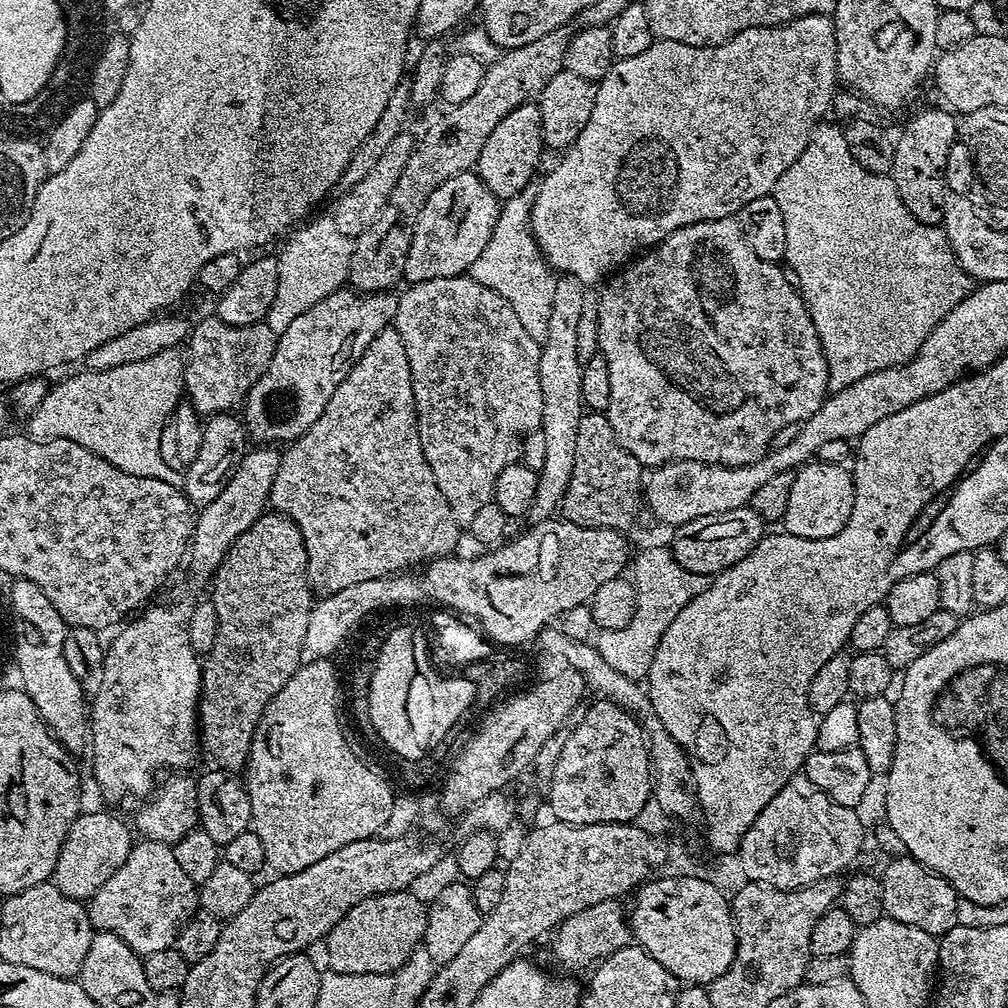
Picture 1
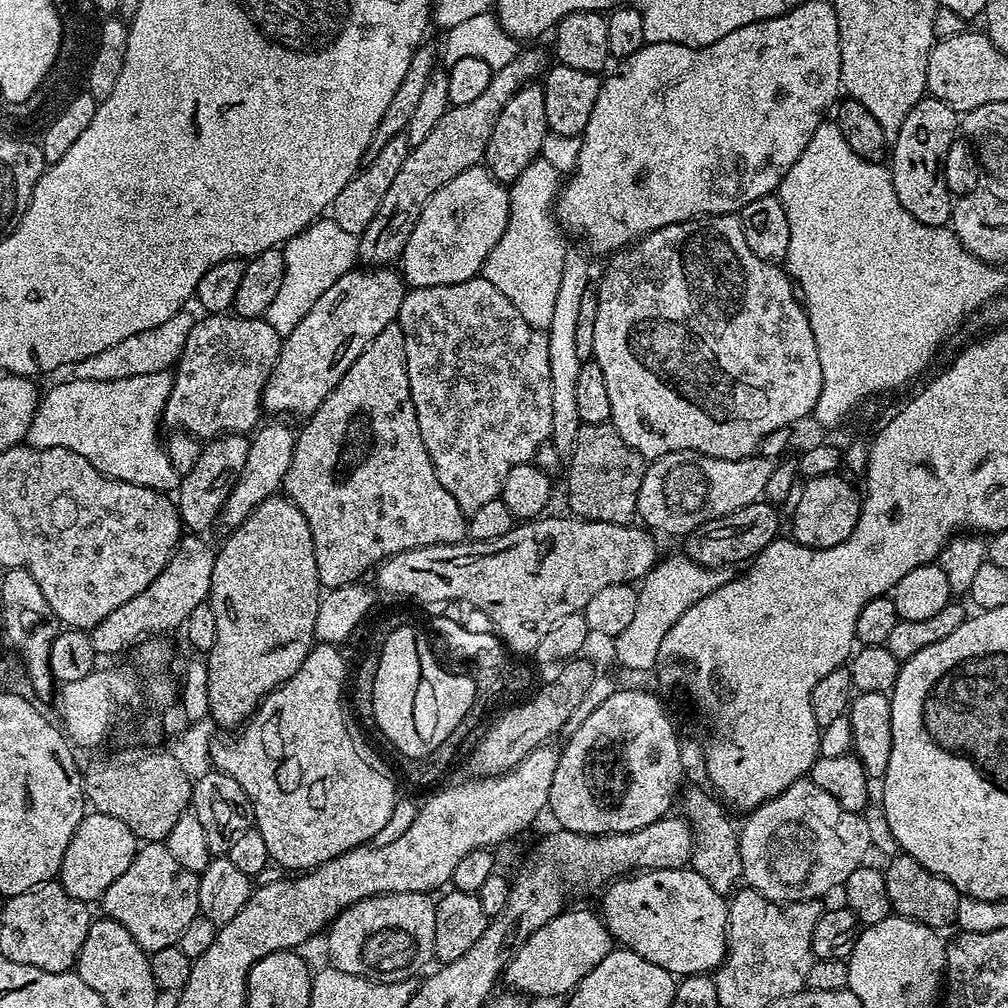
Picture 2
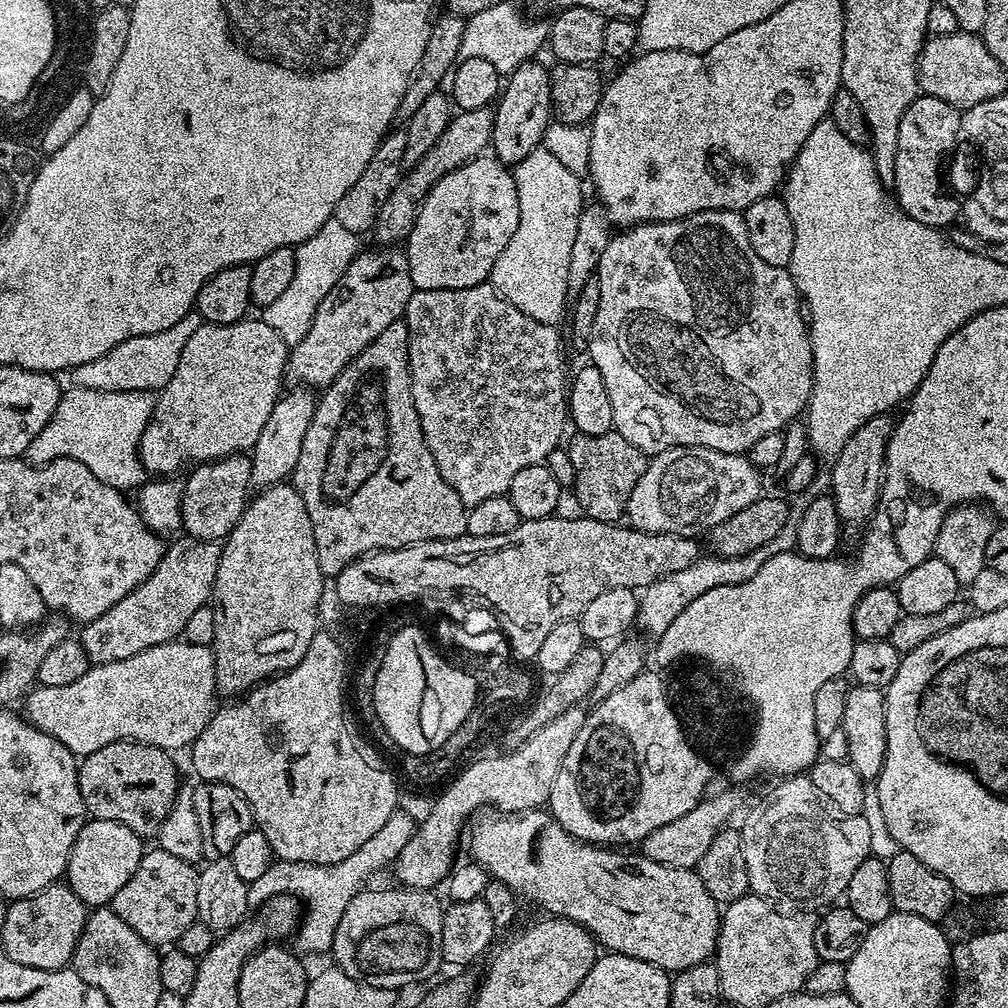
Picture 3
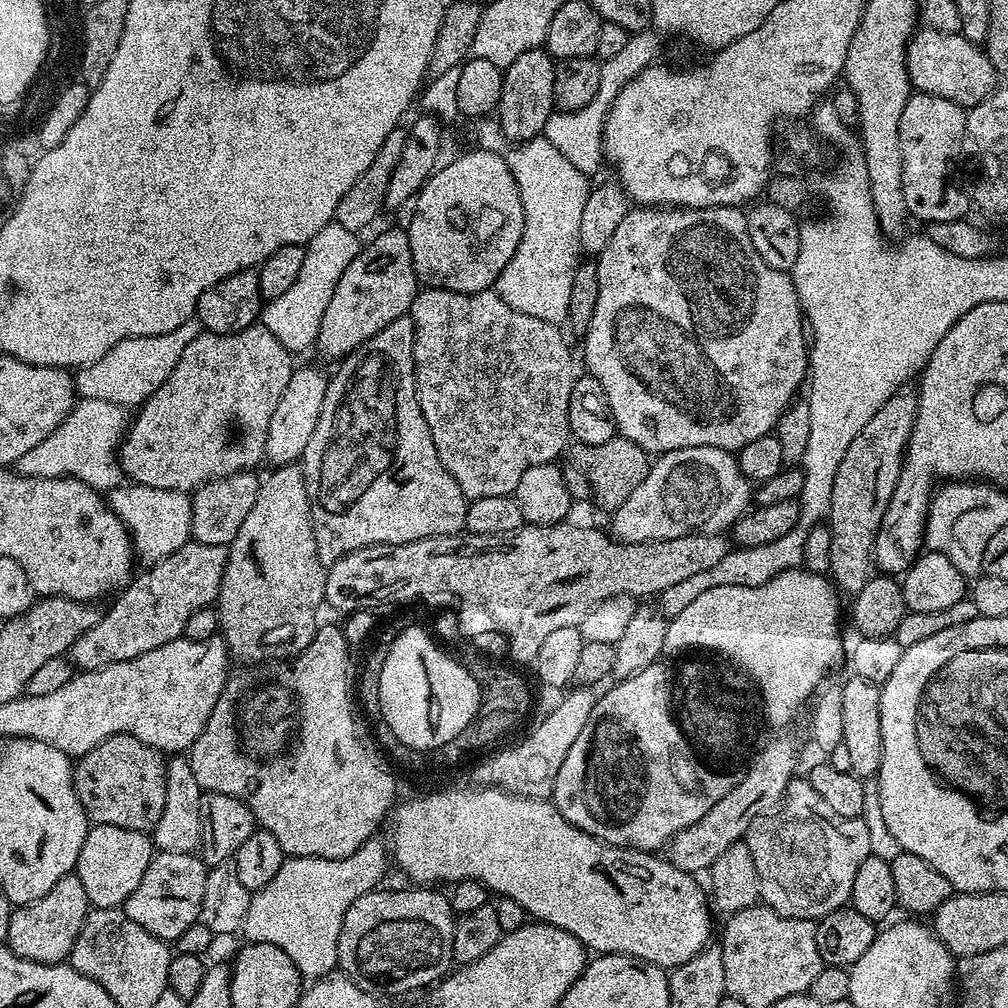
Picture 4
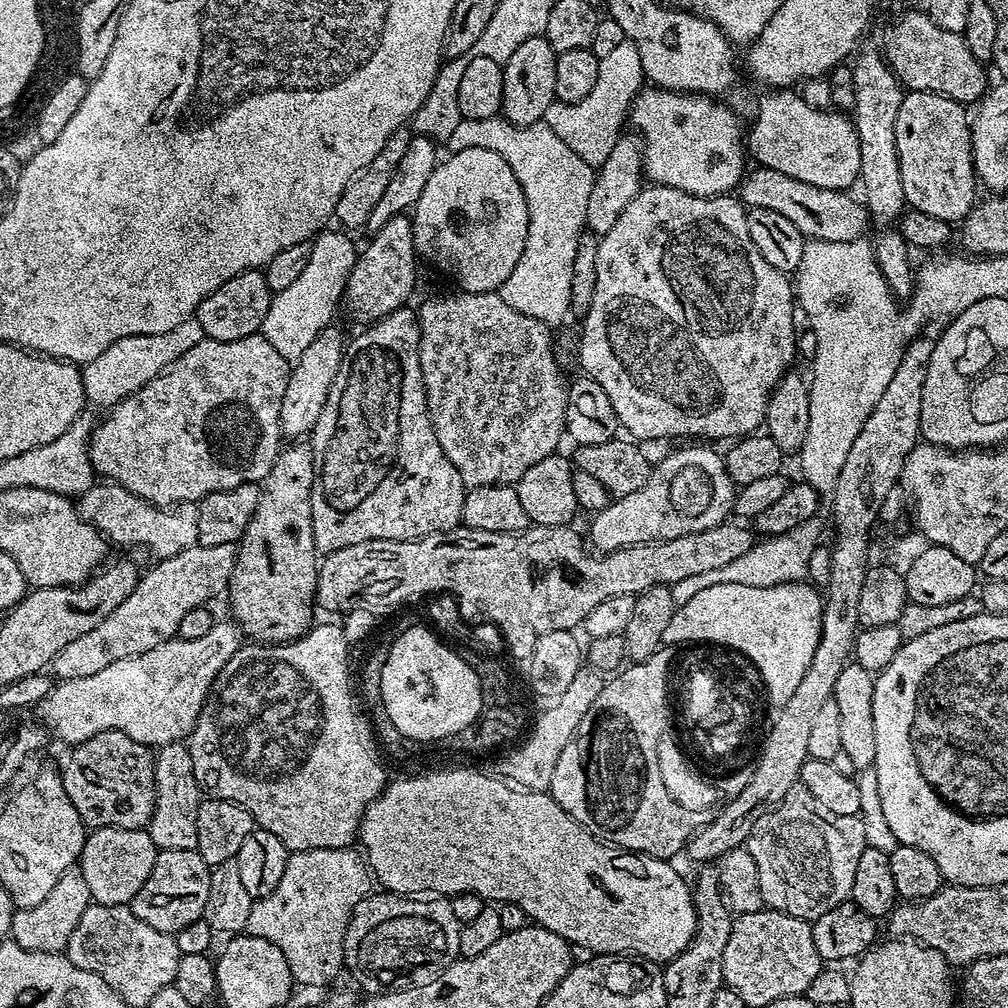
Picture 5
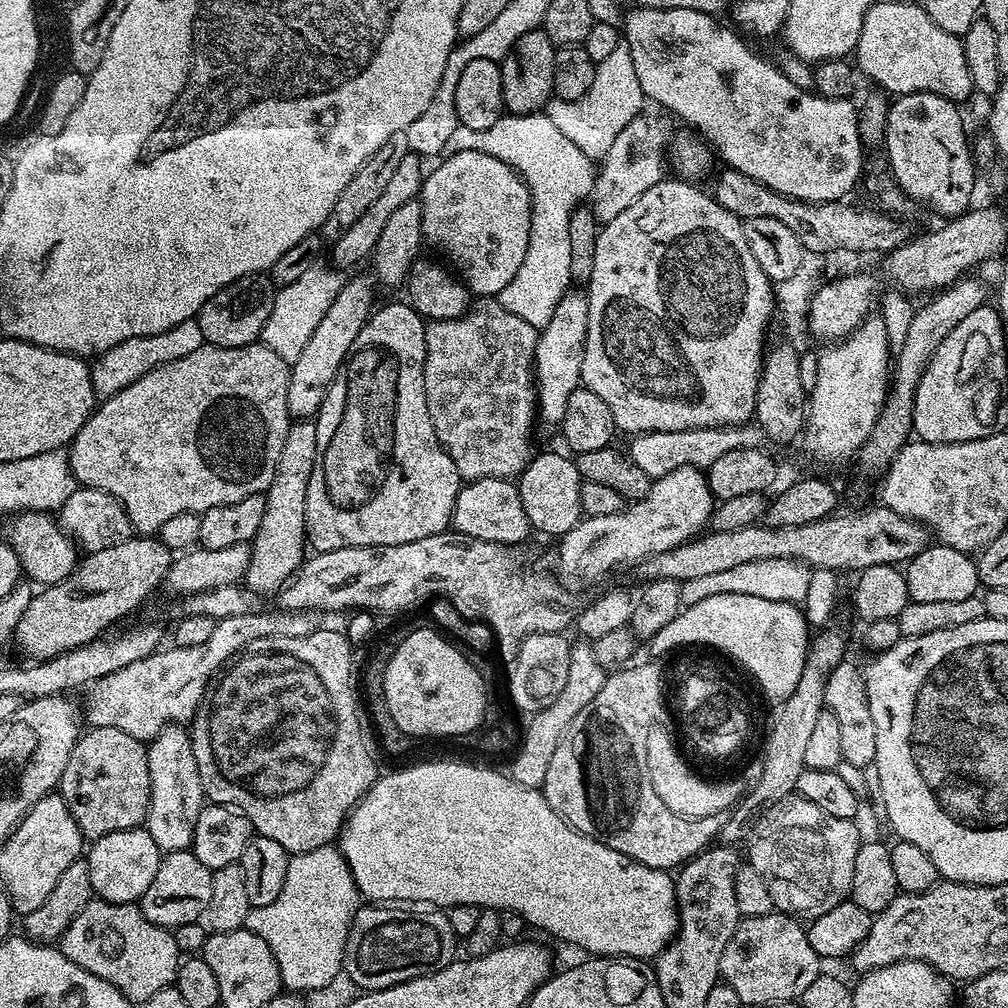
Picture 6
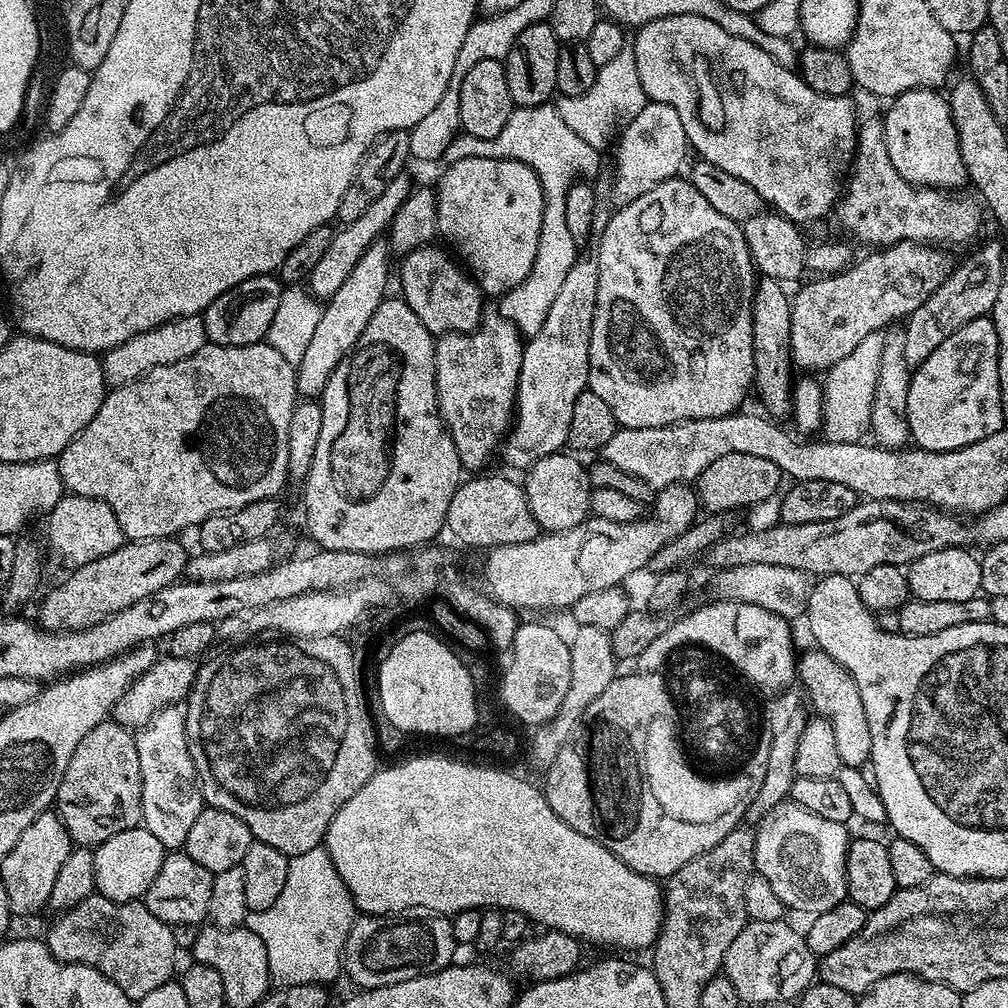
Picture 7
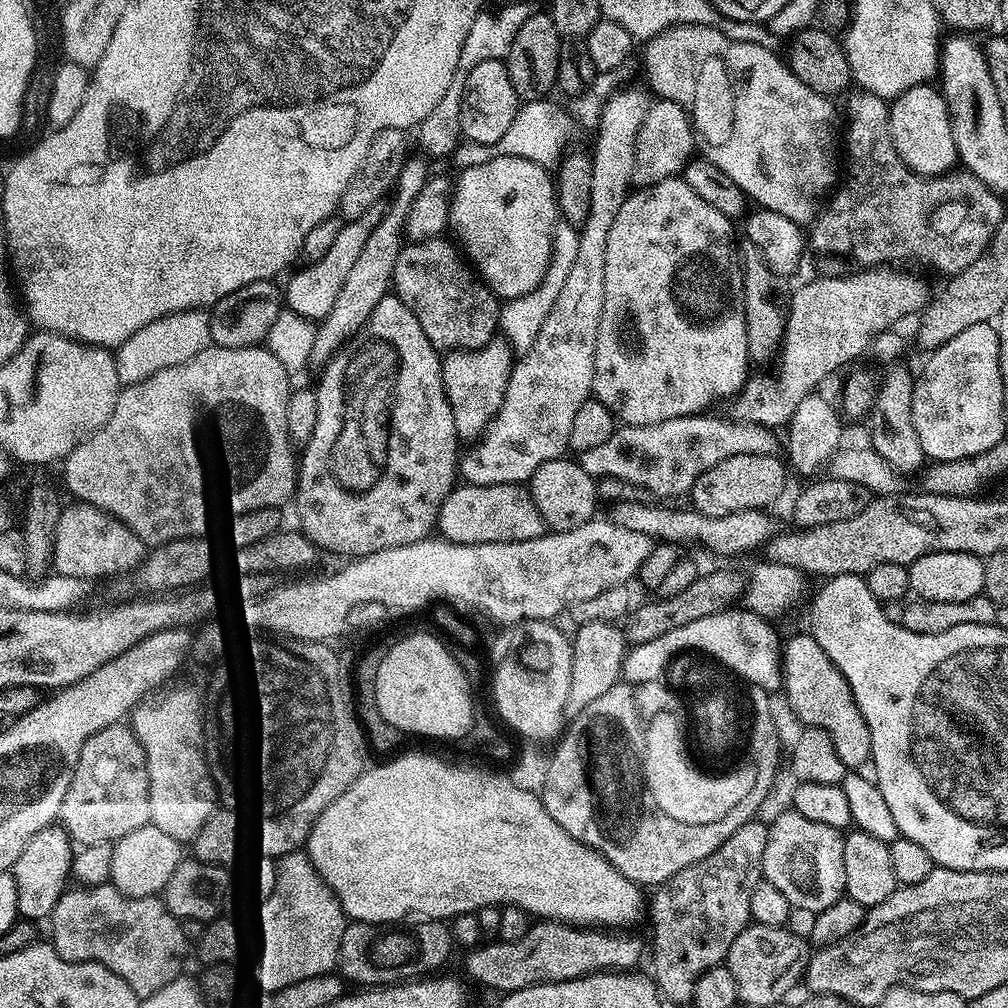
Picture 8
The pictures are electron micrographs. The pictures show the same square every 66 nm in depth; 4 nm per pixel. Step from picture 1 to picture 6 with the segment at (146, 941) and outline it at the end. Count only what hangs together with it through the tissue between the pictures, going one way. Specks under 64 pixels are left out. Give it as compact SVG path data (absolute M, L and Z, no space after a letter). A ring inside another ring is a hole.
M190 850L167 853L158 866L158 874L154 874L154 882L150 882L146 894L140 896L138 907L141 914L159 928L169 930L200 920L210 906L212 873L213 869L202 866Z

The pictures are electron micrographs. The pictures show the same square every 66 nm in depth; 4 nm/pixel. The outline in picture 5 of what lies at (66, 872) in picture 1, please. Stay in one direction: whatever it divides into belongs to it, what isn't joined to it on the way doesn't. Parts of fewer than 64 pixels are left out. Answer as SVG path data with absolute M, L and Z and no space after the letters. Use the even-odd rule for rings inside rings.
M93 828L84 837L78 867L90 894L97 904L131 905L134 894L142 890L142 882L154 870L157 846L142 828Z

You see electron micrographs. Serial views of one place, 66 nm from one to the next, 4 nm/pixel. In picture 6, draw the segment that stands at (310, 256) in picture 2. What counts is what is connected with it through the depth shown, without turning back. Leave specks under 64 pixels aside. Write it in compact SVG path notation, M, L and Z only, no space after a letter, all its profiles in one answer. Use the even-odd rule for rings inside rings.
M321 262L310 266L310 270L306 270L306 274L299 276L295 282L283 285L275 293L273 309L262 326L259 339L290 366L301 356L307 340L314 335L318 322L322 322L326 310L330 310L330 302L338 298L338 290L345 282L345 277L335 267L327 268L326 264Z

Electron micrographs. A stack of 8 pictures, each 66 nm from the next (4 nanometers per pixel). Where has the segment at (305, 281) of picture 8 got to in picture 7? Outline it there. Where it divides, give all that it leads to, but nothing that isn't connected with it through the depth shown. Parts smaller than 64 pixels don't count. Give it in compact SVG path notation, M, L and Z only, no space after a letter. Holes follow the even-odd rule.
M407 171L398 173L394 182L390 182L390 186L386 186L386 190L382 190L379 198L364 213L358 218L354 218L354 222L343 225L339 229L341 232L337 231L333 235L326 255L318 261L318 266L314 266L314 270L308 275L306 281L307 291L311 292L313 296L317 298L332 296L334 290L338 290L338 286L342 286L342 282L346 282L350 270L354 270L354 265L358 263L358 258L362 258L362 254L366 254L366 246L370 246L375 240L381 239L392 227L394 214L398 214L402 202L406 202L406 198L414 187L414 181L408 175Z

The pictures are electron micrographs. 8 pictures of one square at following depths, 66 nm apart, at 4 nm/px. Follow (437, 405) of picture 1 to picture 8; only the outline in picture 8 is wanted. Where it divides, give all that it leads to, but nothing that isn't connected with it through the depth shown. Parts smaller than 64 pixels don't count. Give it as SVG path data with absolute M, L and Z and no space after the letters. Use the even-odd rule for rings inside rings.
M494 338L481 348L452 350L443 357L444 389L454 414L456 434L461 441L475 441L484 435L484 430L504 401L506 386L514 363L514 353L508 341Z

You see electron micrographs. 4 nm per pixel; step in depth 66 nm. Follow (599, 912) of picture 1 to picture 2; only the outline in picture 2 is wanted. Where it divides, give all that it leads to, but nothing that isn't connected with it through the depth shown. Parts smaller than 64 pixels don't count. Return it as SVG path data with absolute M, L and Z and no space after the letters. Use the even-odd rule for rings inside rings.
M576 908L559 912L546 926L534 930L530 938L512 956L512 961L504 968L502 977L503 983L508 983L509 989L523 994L525 997L531 996L561 996L567 997L572 989L577 988L606 958L606 954L614 951L614 941L612 935L604 925L603 919L592 912L587 912L584 908Z

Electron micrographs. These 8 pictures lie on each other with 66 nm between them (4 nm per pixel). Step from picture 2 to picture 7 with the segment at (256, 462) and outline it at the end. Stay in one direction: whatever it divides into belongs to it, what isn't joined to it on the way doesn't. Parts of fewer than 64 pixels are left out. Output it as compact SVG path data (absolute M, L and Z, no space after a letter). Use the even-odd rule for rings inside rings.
M387 239L375 240L366 246L366 254L358 258L354 270L350 270L346 282L334 290L332 296L327 297L322 307L322 318L318 318L318 326L305 351L302 362L295 365L296 391L304 398L319 398L326 390L326 382L330 382L330 374L346 358L346 354L362 338L366 326L370 326L370 318L374 318L374 310L378 310L380 303L389 295L388 267L394 259Z

